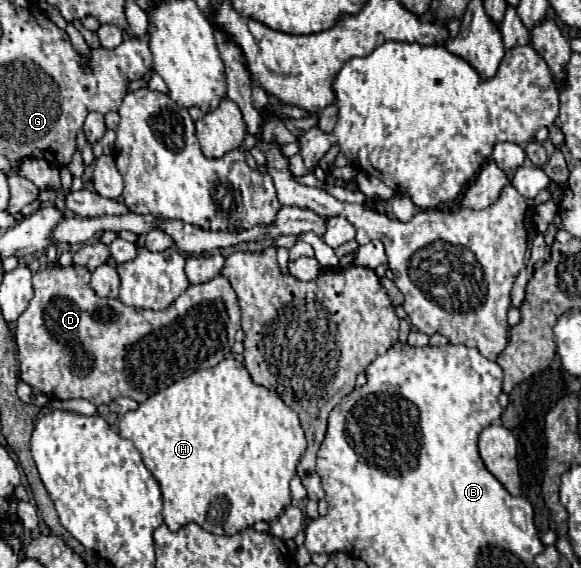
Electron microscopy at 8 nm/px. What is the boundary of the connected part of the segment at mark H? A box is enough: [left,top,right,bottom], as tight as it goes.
[119,358,307,536]

